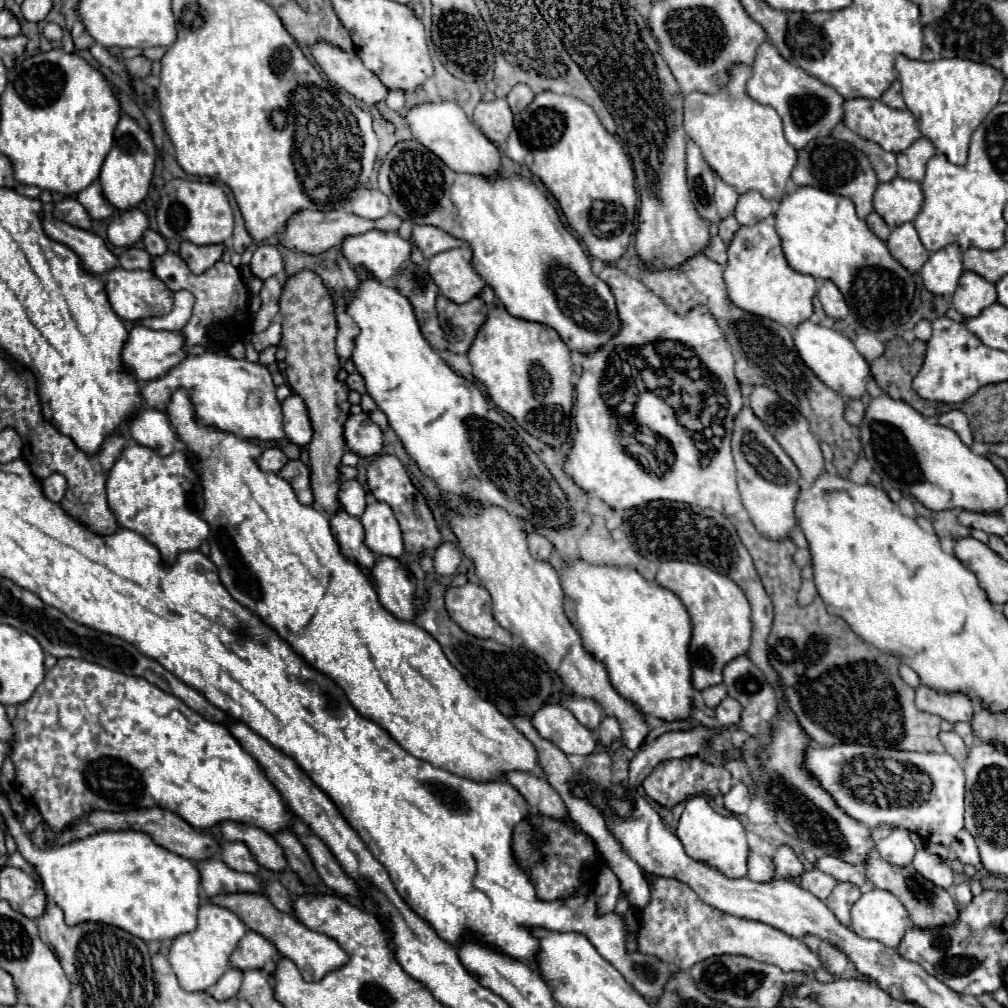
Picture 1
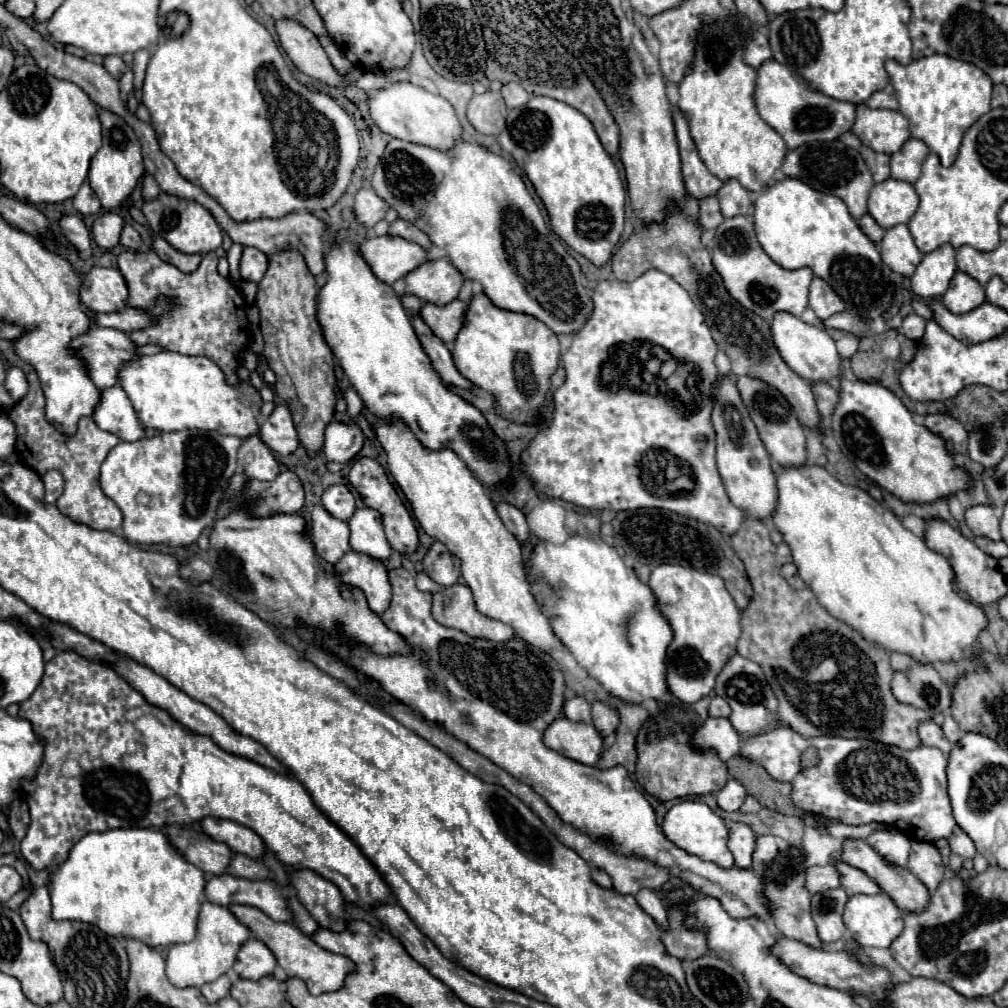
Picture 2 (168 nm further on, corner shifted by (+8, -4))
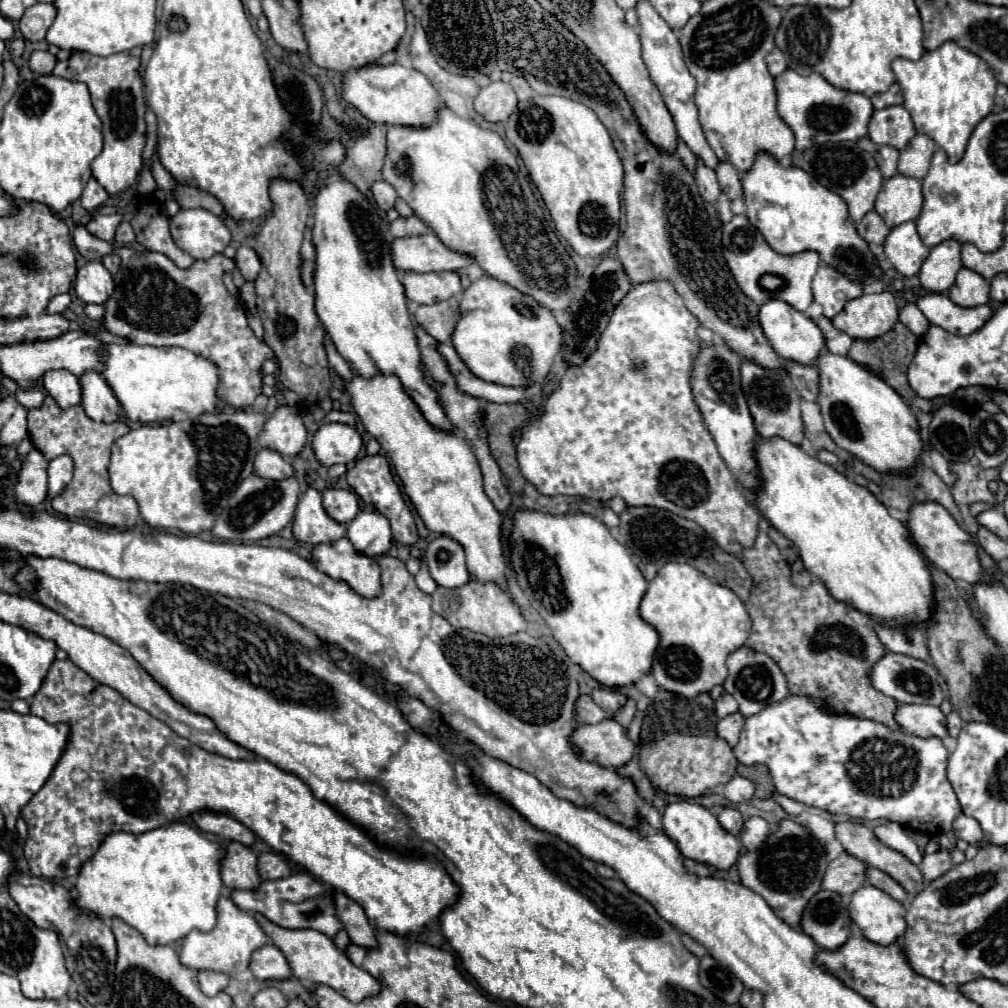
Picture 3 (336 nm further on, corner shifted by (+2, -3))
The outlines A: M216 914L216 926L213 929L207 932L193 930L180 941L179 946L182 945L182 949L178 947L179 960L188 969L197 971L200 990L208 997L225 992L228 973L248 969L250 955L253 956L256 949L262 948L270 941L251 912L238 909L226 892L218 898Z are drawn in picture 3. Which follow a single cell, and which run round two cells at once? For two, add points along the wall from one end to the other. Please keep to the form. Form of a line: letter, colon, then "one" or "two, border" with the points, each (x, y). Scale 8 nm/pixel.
A: two, border (197, 972), (202, 969), (212, 969), (217, 972), (224, 972), (227, 975)

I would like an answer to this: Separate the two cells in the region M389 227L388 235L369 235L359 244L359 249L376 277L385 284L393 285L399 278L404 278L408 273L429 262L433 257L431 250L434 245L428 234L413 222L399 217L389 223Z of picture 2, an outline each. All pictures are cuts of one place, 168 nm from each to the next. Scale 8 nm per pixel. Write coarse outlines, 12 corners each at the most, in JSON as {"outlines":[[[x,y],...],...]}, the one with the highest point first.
{"outlines":[[[397,218],[388,235],[434,248],[428,234],[413,222]],[[369,235],[359,249],[388,285],[429,262],[431,250],[390,235]]]}

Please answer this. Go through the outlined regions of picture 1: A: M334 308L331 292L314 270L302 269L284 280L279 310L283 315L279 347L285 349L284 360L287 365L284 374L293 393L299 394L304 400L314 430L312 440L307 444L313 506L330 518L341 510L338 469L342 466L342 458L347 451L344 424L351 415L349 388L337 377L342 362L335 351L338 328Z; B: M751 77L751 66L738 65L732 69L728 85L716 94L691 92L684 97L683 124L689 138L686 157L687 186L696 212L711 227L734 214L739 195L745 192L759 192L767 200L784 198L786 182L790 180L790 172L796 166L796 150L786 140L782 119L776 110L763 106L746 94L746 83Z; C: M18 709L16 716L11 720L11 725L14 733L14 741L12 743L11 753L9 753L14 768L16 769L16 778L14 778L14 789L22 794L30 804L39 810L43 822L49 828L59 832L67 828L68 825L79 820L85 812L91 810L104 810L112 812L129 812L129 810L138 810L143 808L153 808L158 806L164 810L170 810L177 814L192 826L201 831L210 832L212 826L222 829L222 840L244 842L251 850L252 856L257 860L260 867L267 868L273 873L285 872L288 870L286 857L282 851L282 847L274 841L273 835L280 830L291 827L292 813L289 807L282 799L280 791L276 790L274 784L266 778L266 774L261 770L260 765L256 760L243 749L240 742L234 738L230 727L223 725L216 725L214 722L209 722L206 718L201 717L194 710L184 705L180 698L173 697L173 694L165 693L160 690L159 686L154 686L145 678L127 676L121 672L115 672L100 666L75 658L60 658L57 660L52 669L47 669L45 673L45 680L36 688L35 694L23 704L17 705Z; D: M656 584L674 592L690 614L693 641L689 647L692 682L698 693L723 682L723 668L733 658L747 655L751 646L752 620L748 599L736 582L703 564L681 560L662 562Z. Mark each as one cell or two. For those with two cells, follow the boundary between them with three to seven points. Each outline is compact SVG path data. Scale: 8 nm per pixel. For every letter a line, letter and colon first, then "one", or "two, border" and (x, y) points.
A: one
B: two, border (689, 139), (699, 148), (707, 165), (739, 194)
C: two, border (218, 826), (226, 820), (241, 821), (257, 825), (272, 835)
D: one

